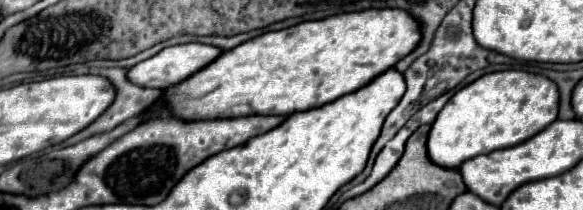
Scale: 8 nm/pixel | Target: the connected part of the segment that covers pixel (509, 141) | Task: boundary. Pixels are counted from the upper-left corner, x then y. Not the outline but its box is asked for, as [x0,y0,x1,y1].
[428,70,558,168]

